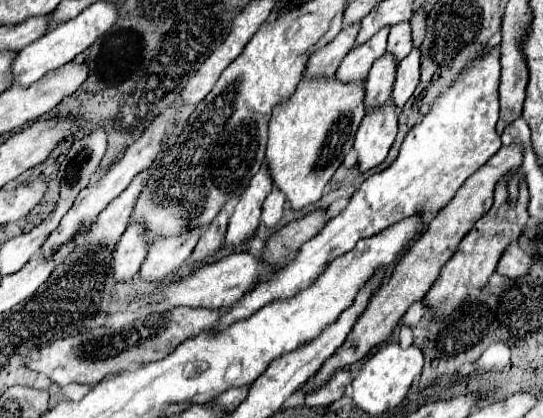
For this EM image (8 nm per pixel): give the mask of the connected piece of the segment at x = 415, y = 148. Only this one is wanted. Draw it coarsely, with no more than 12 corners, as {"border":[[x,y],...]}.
{"border":[[482,47],[396,161],[222,327],[312,283],[406,215],[436,215],[502,147]]}

